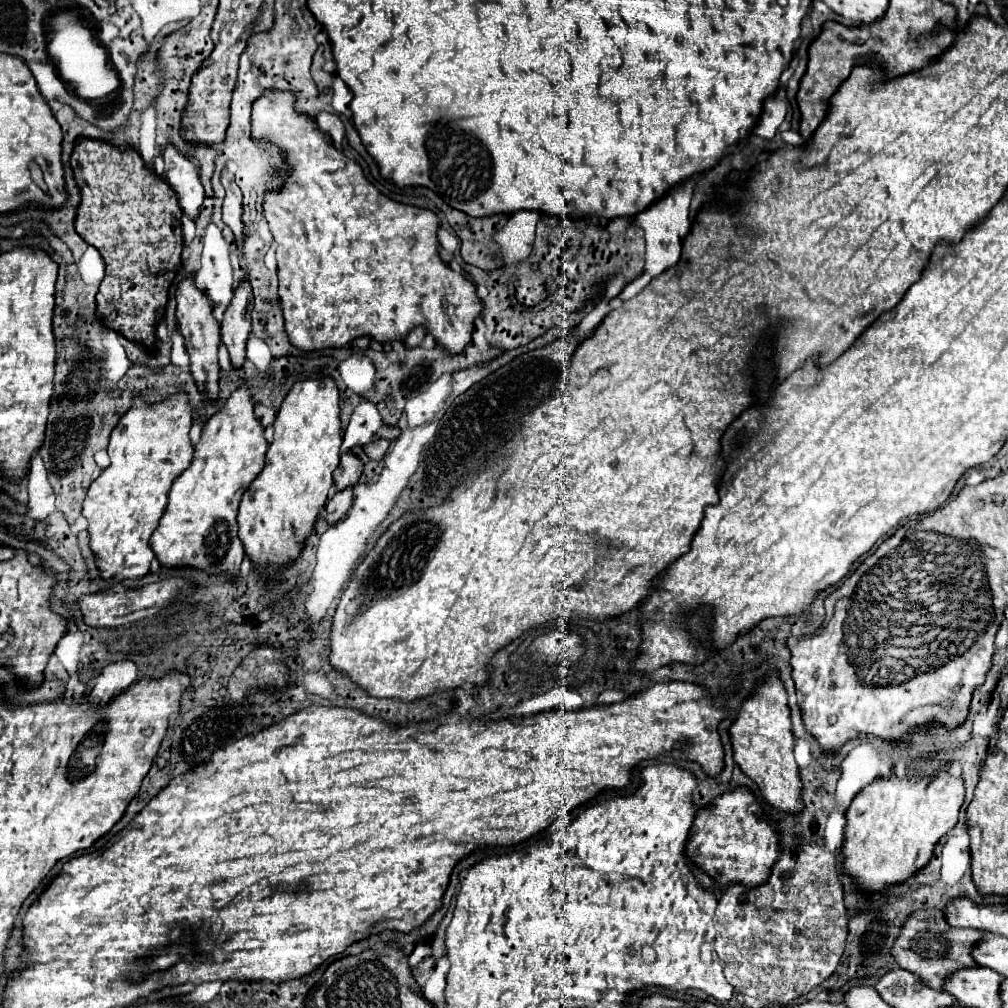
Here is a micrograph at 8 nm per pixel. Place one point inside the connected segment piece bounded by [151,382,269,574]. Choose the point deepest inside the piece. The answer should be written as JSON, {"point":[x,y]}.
{"point":[199,528]}

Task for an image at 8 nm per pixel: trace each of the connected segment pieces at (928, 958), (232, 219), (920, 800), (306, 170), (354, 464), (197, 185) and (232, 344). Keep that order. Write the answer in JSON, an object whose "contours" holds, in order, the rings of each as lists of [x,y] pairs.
{"contours":[[[[917,910],[903,924],[901,934],[891,948],[891,956],[903,970],[919,976],[927,986],[941,990],[951,970],[961,966],[975,966],[971,958],[971,946],[977,942],[977,938],[981,938],[979,930],[949,926],[941,910]]],[[[223,170],[221,174],[221,182],[225,186],[225,202],[223,202],[223,222],[233,230],[235,234],[235,242],[241,244],[243,242],[243,230],[245,230],[245,224],[243,224],[243,194],[241,194],[241,188],[237,186],[235,178],[229,174],[229,170]]],[[[951,764],[941,766],[931,776],[907,774],[899,778],[889,774],[875,778],[847,810],[845,872],[867,892],[879,892],[889,884],[907,880],[929,862],[937,840],[957,824],[963,798],[965,782],[961,776],[951,776]]],[[[265,90],[255,102],[253,102],[253,110],[251,110],[251,136],[253,142],[257,146],[275,146],[289,172],[285,174],[285,180],[281,184],[279,190],[273,192],[265,192],[265,200],[263,200],[263,210],[265,210],[265,218],[269,222],[271,234],[277,242],[277,264],[279,264],[279,296],[281,296],[281,308],[283,308],[283,316],[285,316],[285,330],[289,334],[289,340],[293,346],[297,346],[299,350],[311,352],[311,350],[321,350],[321,348],[335,348],[335,346],[349,346],[357,336],[371,336],[377,342],[391,342],[391,340],[403,340],[407,336],[407,332],[415,326],[425,326],[427,332],[431,332],[435,336],[435,340],[445,346],[449,352],[461,352],[461,348],[465,348],[471,342],[471,332],[473,332],[473,322],[475,318],[481,314],[483,310],[483,302],[477,296],[475,284],[467,274],[459,274],[455,270],[451,270],[449,264],[445,264],[439,258],[437,252],[437,226],[439,226],[439,218],[435,216],[435,212],[431,212],[429,208],[417,208],[413,204],[401,204],[395,202],[391,198],[387,198],[385,194],[381,194],[363,174],[363,168],[355,162],[349,160],[341,150],[337,150],[333,146],[333,142],[327,138],[327,134],[317,126],[317,122],[303,112],[297,112],[295,108],[297,104],[297,92],[287,92],[287,90]]],[[[353,452],[341,454],[341,462],[339,462],[337,470],[333,472],[337,488],[343,490],[347,486],[355,486],[359,476],[361,476],[361,472],[363,472],[363,462]]],[[[173,142],[165,144],[163,160],[165,160],[163,176],[177,192],[179,206],[191,218],[197,218],[199,206],[203,204],[203,198],[205,198],[203,184],[199,180],[199,168],[195,166],[193,160],[189,160],[185,154],[181,154]]],[[[241,280],[233,290],[233,298],[223,314],[221,322],[221,338],[229,348],[231,364],[241,368],[245,362],[245,342],[251,332],[251,310],[253,310],[253,294],[247,280]]]]}

